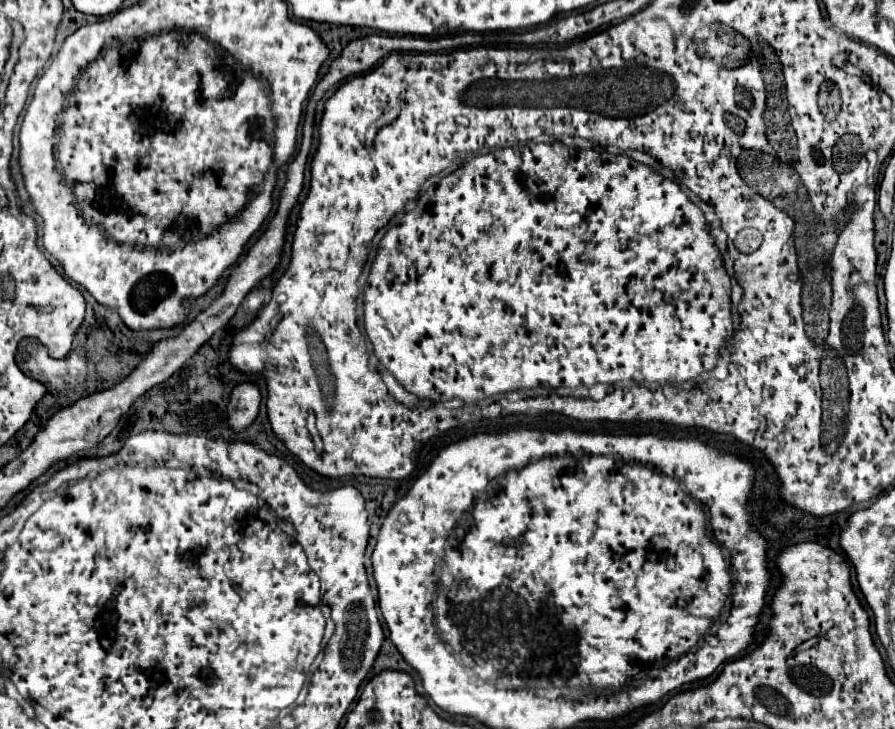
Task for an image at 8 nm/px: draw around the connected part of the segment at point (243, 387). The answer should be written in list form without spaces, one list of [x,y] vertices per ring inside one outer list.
[[[238,384],[232,390],[230,402],[228,402],[228,426],[234,432],[246,430],[258,416],[258,406],[260,406],[260,390],[256,384]]]

